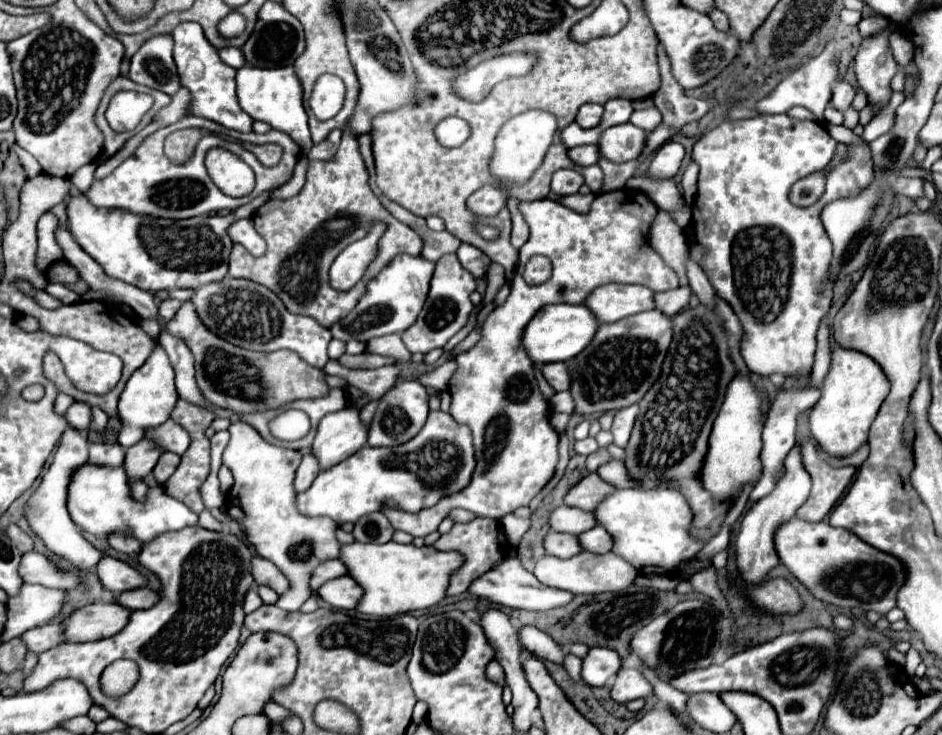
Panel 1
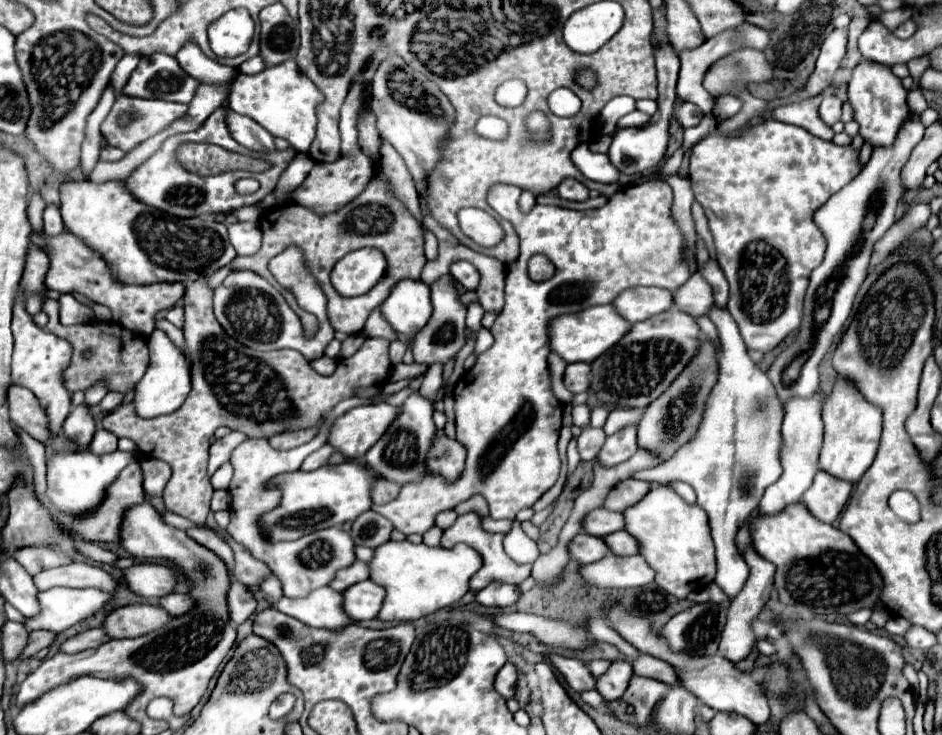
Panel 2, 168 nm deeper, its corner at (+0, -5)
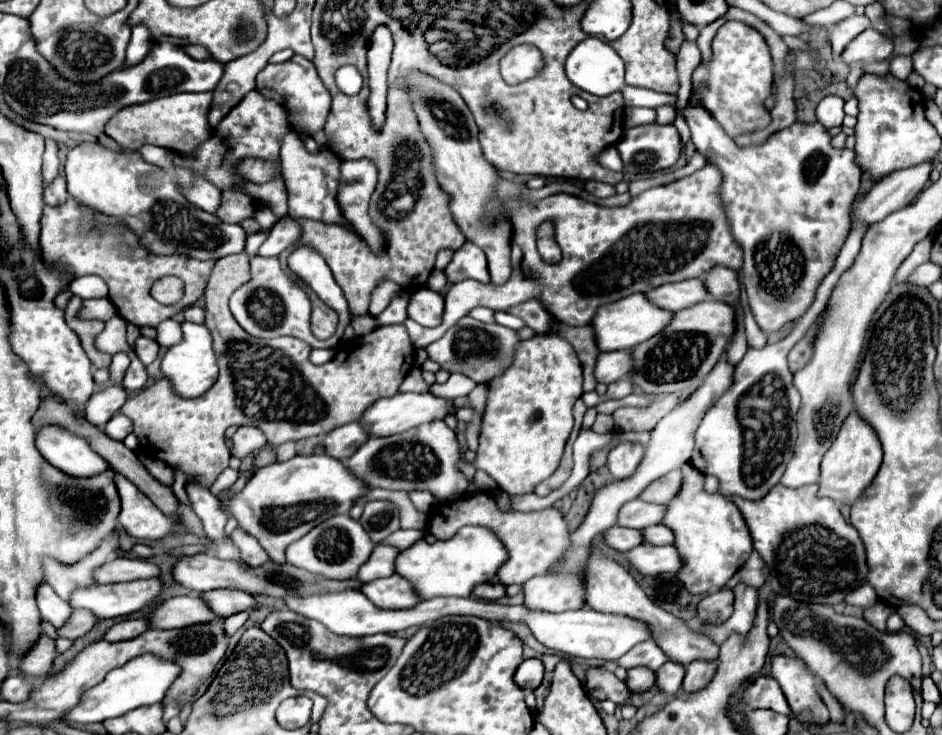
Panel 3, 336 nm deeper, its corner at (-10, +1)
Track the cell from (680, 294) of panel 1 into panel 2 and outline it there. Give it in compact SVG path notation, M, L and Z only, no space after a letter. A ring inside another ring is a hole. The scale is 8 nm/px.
M699 270L675 292L675 308L681 308L693 316L705 316L713 302L713 290Z

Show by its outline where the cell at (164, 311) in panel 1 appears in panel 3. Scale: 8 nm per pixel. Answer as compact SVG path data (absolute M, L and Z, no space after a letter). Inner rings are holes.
M189 306L187 310L183 310L183 316L185 316L185 320L187 322L195 322L195 324L203 324L203 308L199 308L199 306Z

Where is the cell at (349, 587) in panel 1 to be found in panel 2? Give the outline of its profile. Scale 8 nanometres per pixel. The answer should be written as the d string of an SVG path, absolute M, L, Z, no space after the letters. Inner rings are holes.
M369 580L353 584L343 594L345 594L345 612L351 618L357 618L357 622L377 618L385 598L385 590L379 584Z

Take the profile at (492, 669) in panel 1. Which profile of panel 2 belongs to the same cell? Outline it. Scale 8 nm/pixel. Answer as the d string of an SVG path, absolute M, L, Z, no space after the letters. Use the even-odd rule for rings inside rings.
M507 662L495 678L495 690L503 698L511 698L515 694L515 682L517 682L517 668L511 662Z

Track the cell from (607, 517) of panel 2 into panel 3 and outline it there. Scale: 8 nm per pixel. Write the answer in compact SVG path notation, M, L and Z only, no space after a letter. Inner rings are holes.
M639 498L623 504L623 508L619 510L617 516L617 526L625 526L625 528L637 528L643 530L647 526L659 524L663 518L665 506L661 504L647 504Z

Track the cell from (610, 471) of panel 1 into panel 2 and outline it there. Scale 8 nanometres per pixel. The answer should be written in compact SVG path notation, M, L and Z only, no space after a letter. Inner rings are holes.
M671 482L671 484L673 484L673 488L677 490L677 494L679 494L685 502L695 504L695 490L693 490L689 484L683 484L683 482Z

